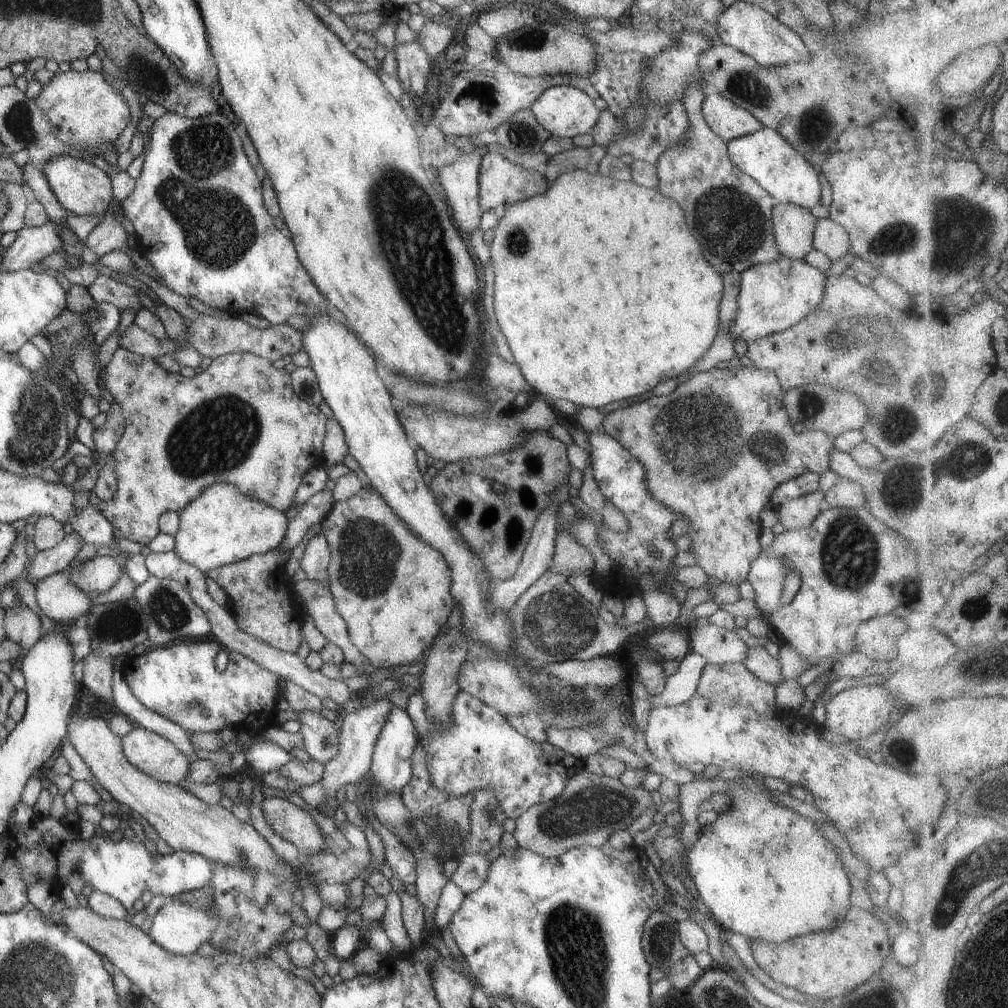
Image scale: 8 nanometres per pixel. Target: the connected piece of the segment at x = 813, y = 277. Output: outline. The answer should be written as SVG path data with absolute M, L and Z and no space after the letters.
M781 255L779 260L775 262L767 262L767 264L755 264L751 268L742 271L739 284L739 294L737 294L737 314L733 318L733 322L729 324L729 334L731 340L743 340L743 342L751 342L755 338L767 336L782 330L785 330L801 318L805 318L823 298L823 290L825 290L826 276L817 268L811 267L803 259L793 259Z

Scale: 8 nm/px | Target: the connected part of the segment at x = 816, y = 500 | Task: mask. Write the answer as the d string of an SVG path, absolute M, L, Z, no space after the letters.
M817 489L785 502L776 509L779 524L784 530L807 528L825 507L823 498L824 492Z

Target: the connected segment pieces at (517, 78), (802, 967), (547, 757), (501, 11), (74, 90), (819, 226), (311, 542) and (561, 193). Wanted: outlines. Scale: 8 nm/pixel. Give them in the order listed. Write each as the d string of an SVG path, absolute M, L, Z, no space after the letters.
M506 69L461 71L453 78L447 97L439 104L438 111L433 112L433 127L439 128L448 138L463 136L468 139L483 130L493 131L519 109L530 108L530 104L550 86L565 85L567 82L568 76L563 74L528 77Z
M849 907L837 924L831 930L809 932L783 942L750 940L751 956L769 978L794 988L797 993L822 1002L841 996L865 982L885 964L889 957L891 938L886 933L887 925L865 907Z
M412 691L408 695L405 712L409 715L417 732L416 744L423 744L423 750L427 754L425 764L427 764L431 784L437 790L445 790L445 794L449 794L453 798L459 798L467 792L479 792L479 790L487 788L495 794L495 800L499 802L500 809L505 813L506 818L515 820L533 804L547 802L547 799L551 800L554 796L561 794L567 780L583 768L582 758L571 756L547 742L537 744L537 742L521 736L521 733L515 732L515 729L509 726L504 715L489 708L467 692L457 691L451 702L451 726L444 732L433 731L432 736L427 716L425 716L425 702L419 692Z
M511 4L501 5L500 8L482 12L477 17L476 23L494 40L499 40L505 34L511 34L524 26L526 18L521 16L521 11Z
M71 68L65 72L56 71L50 82L43 84L43 90L34 101L49 120L51 132L59 142L67 146L85 144L93 153L100 150L97 146L114 142L130 122L129 106L125 104L121 92L107 84L101 72L89 69L85 72L75 72Z
M828 217L817 219L812 234L812 248L823 252L833 262L849 251L847 232Z
M322 533L313 535L304 546L300 569L309 580L327 585L326 568L330 559L328 544Z
M568 170L554 178L543 193L505 206L493 230L494 236L489 245L490 263L495 270L493 314L495 322L499 324L497 328L506 338L514 363L534 395L550 402L565 400L583 408L598 409L609 402L635 398L643 392L651 391L668 377L689 370L707 352L718 329L723 281L721 275L703 258L697 240L689 234L679 205L663 196L658 189L642 187L633 181L600 176L598 172L589 174L584 170Z

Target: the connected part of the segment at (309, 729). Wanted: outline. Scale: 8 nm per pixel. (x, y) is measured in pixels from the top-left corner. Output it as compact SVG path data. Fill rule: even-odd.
M317 710L296 712L301 724L299 736L303 749L310 758L325 764L335 758L338 751L338 733L330 718L323 718Z

